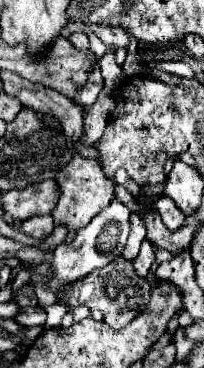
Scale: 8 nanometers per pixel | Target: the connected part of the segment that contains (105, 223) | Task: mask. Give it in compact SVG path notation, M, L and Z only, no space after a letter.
M114 200L88 226L84 226L82 230L78 230L76 238L70 244L60 244L56 248L54 260L50 264L52 278L46 278L50 290L58 290L66 282L80 280L86 274L90 274L92 270L110 264L116 256L122 254L122 250L126 246L126 240L128 240L128 234L130 234L130 210L124 204L120 204L120 202Z

